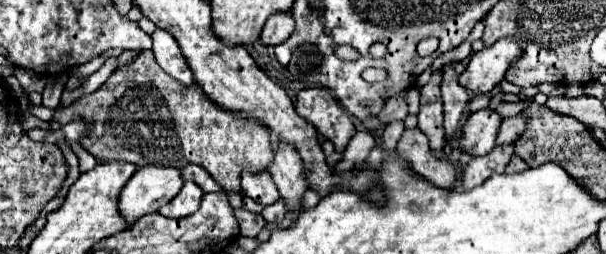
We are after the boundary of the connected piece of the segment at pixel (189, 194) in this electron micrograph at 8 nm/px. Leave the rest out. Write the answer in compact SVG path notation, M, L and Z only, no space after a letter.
M186 181L182 185L182 191L170 203L166 203L164 207L160 207L158 213L164 215L164 217L176 217L176 219L192 215L200 207L202 195L204 195L204 191L196 183Z

